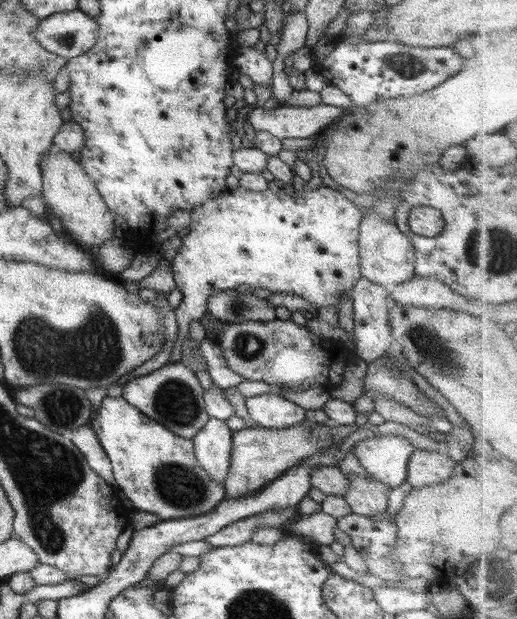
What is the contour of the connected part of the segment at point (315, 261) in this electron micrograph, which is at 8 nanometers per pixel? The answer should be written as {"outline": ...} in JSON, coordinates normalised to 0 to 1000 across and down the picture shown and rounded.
{"outline":[[[621,300],[615,305],[598,305],[594,302],[584,312],[576,312],[571,307],[563,313],[555,312],[545,304],[540,312],[532,312],[520,305],[513,309],[485,309],[482,305],[470,305],[470,302],[460,302],[456,305],[435,305],[435,309],[427,305],[424,312],[416,312],[416,318],[404,318],[395,331],[383,333],[377,339],[369,341],[371,359],[362,372],[350,376],[352,396],[335,420],[329,423],[331,433],[335,433],[337,438],[335,451],[338,452],[338,460],[352,472],[354,483],[346,496],[337,502],[344,519],[346,538],[342,541],[342,551],[338,551],[333,562],[327,585],[348,585],[352,575],[352,556],[358,544],[366,540],[366,523],[369,522],[369,515],[377,514],[379,517],[387,517],[393,509],[400,509],[404,480],[426,470],[453,468],[462,460],[482,460],[485,467],[493,467],[493,470],[509,473],[511,477],[530,473],[571,475],[578,480],[586,480],[586,483],[594,483],[594,486],[603,489],[613,499],[629,494],[648,494],[648,498],[656,499],[658,480],[663,475],[675,475],[683,460],[700,449],[692,386],[696,378],[696,359],[704,347],[706,342],[698,334],[671,321],[667,315],[631,300]]]}

